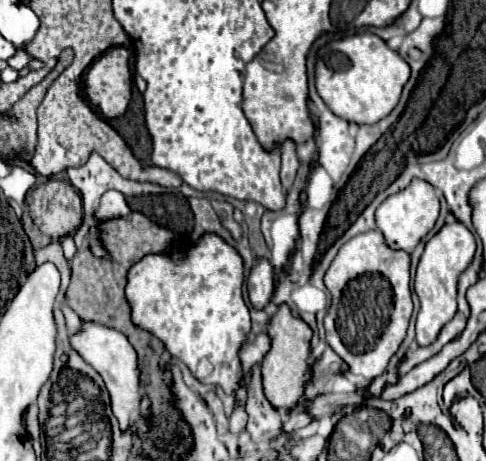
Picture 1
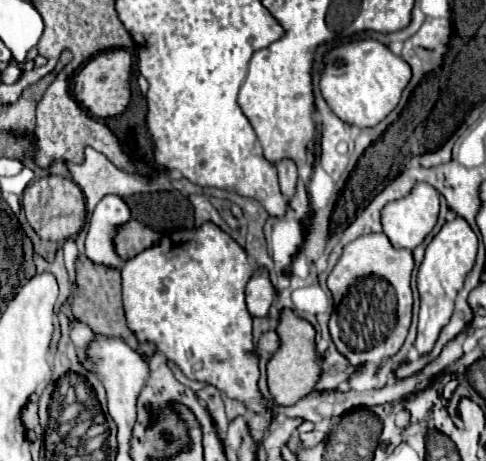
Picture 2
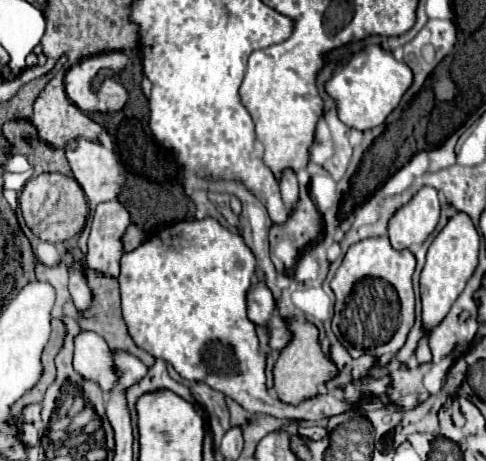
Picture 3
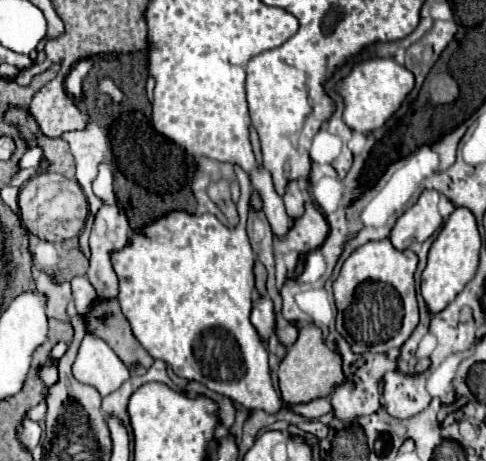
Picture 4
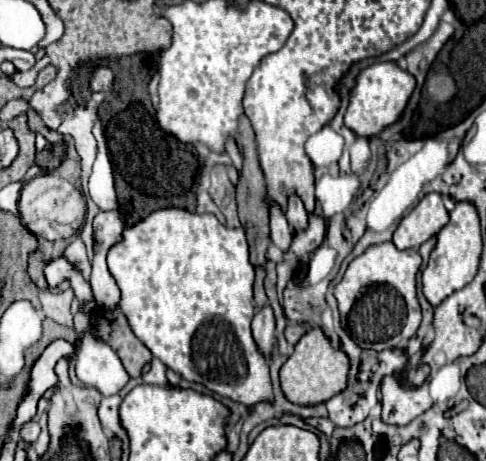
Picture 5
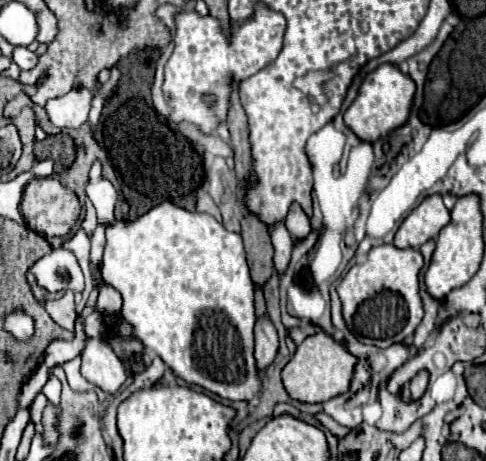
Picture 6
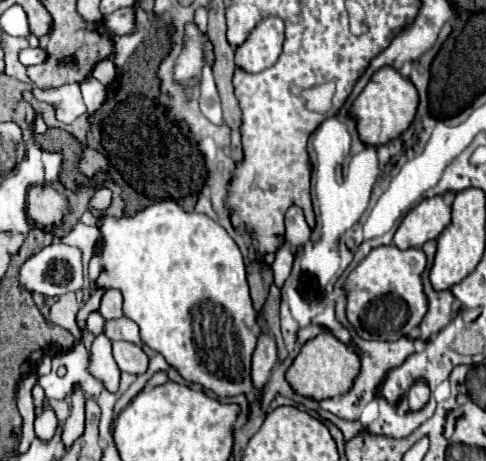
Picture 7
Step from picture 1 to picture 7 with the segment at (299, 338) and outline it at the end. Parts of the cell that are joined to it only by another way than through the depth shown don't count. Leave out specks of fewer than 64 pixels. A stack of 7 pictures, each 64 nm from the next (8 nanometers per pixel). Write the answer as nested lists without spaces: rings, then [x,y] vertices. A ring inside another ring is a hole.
[[[320,332],[316,338],[308,340],[300,348],[292,366],[286,370],[286,380],[296,394],[312,400],[326,400],[346,394],[352,388],[358,372],[360,372],[360,356],[350,346],[336,340],[330,332]]]

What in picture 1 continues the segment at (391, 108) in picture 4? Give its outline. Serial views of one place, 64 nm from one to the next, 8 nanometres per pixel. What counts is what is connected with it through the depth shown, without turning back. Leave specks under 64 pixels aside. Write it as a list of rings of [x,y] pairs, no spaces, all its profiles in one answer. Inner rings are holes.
[[[372,32],[332,40],[316,54],[316,90],[326,106],[348,122],[376,124],[388,116],[398,104],[400,92],[408,78],[410,66]]]

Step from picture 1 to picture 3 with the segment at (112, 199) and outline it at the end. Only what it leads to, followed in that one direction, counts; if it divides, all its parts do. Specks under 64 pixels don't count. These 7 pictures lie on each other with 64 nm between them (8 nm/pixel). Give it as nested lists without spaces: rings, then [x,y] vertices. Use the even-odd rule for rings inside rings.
[[[110,200],[96,206],[88,236],[86,264],[106,276],[120,274],[122,234],[130,226],[130,214],[122,202]]]

